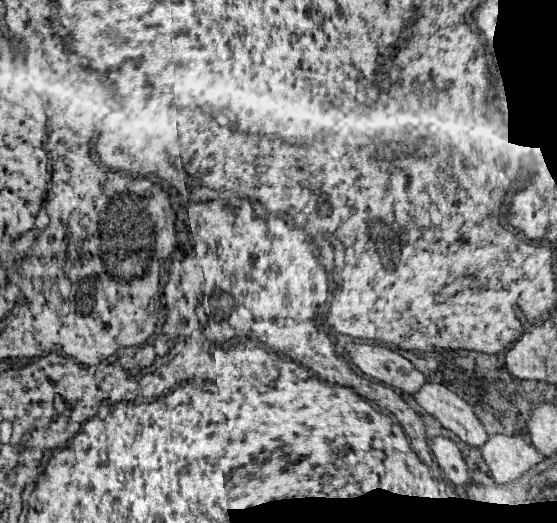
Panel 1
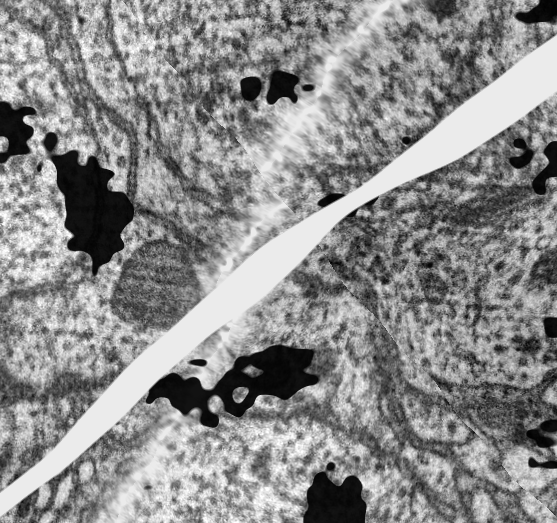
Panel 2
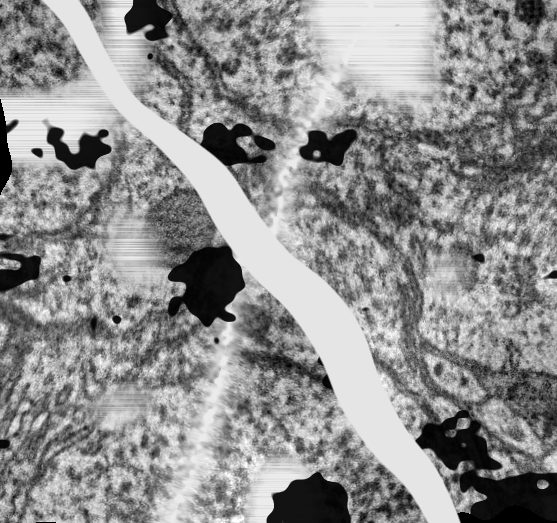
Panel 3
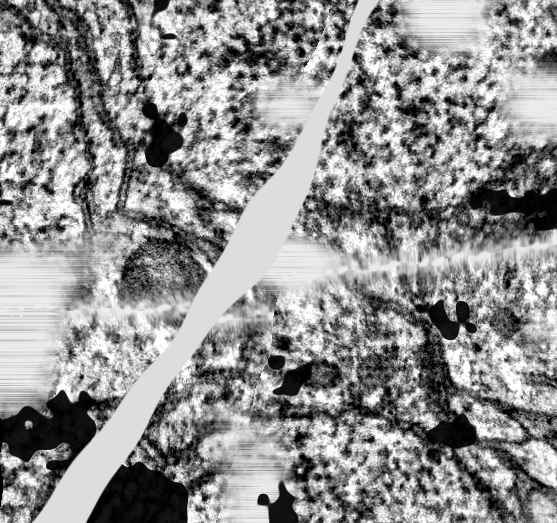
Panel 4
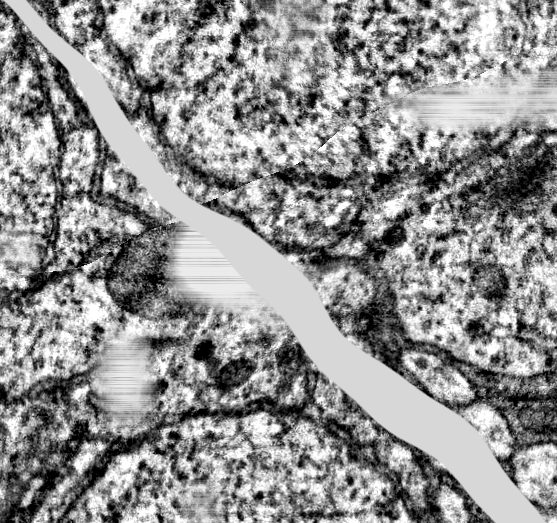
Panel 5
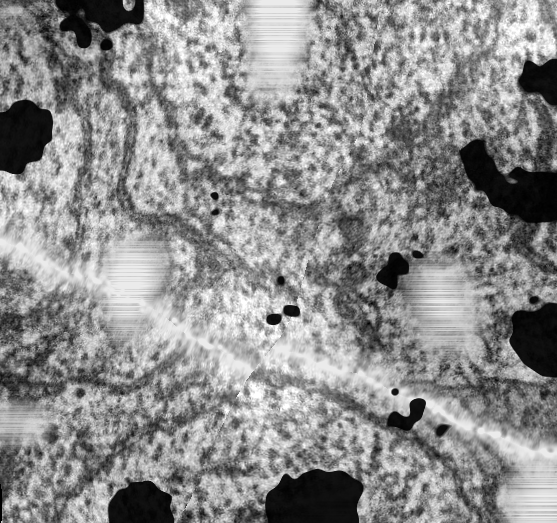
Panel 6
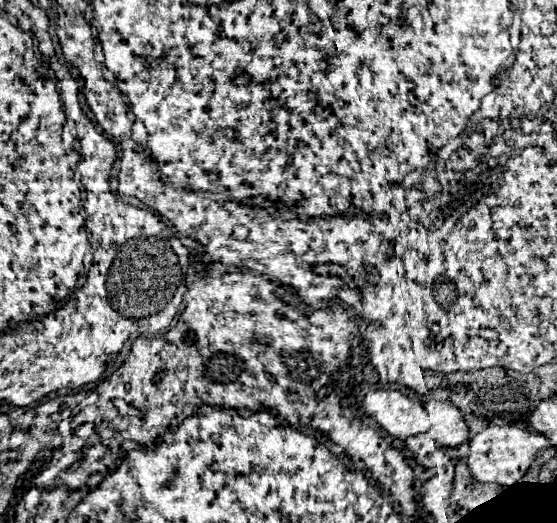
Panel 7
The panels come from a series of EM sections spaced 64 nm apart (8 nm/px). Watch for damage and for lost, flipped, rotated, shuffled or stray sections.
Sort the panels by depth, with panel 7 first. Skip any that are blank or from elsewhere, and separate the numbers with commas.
7, 5, 4, 2, 3, 1, 6

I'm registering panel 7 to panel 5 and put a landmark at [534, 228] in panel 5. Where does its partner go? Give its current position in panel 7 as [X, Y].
[475, 237]

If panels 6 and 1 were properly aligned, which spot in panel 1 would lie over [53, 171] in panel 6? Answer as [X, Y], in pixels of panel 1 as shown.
[11, 131]

